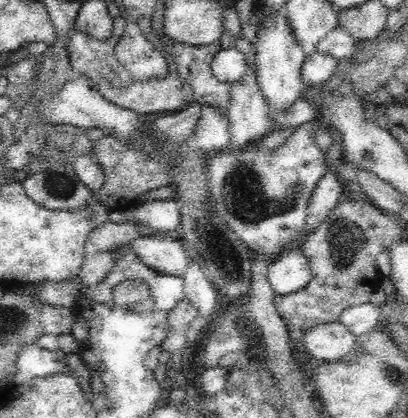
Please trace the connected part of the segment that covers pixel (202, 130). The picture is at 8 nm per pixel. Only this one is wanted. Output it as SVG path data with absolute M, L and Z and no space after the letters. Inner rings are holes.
M201 106L200 119L189 142L192 144L191 149L208 155L230 149L230 122L227 108L219 110L214 106Z

